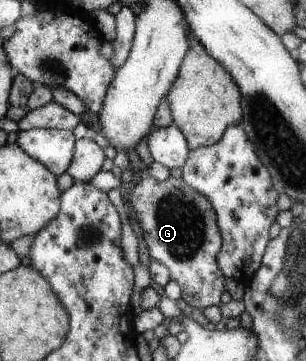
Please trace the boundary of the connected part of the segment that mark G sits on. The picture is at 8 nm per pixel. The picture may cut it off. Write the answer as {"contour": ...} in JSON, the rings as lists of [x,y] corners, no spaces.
{"contour":[[[144,175],[141,182],[133,188],[130,202],[139,216],[139,224],[143,231],[143,238],[149,247],[151,260],[156,260],[169,269],[171,281],[177,282],[181,287],[181,298],[185,303],[198,309],[199,313],[208,306],[219,306],[219,298],[225,292],[223,280],[226,280],[223,278],[217,260],[219,252],[222,250],[223,239],[216,222],[216,213],[213,211],[210,201],[203,194],[191,189],[182,178],[177,180],[170,177],[165,181],[157,181]]]}

